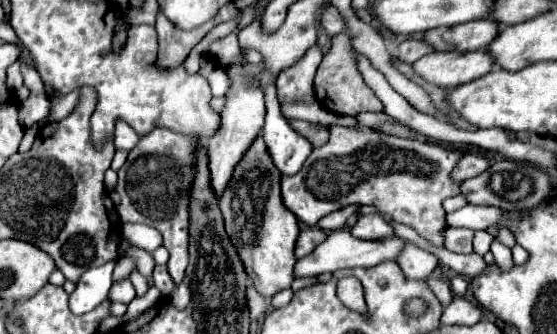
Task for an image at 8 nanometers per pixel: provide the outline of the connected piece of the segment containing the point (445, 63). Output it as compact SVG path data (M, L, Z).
M485 51L473 53L429 53L413 63L413 71L427 83L453 89L483 77L493 69L493 59Z

